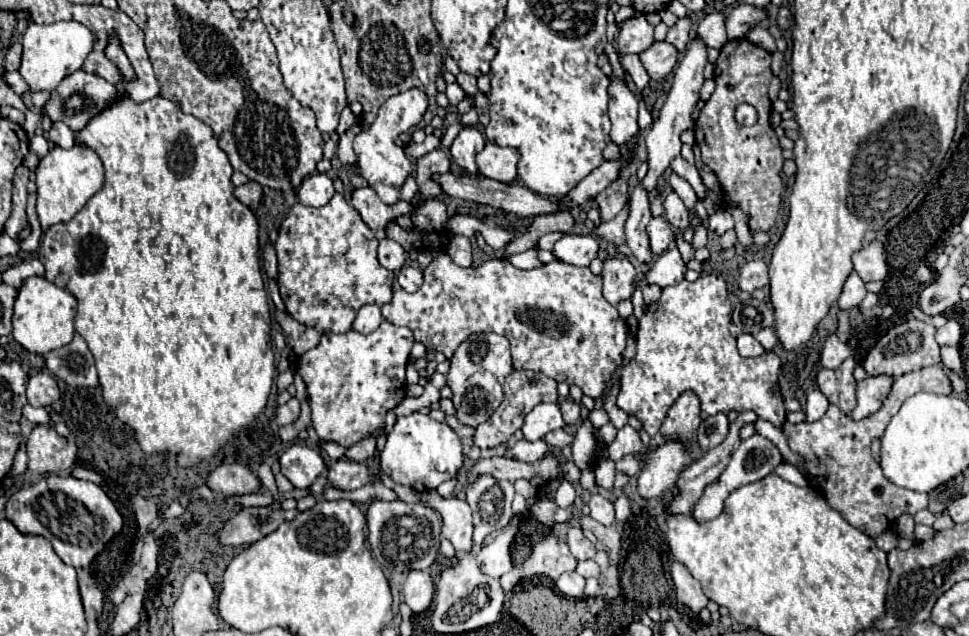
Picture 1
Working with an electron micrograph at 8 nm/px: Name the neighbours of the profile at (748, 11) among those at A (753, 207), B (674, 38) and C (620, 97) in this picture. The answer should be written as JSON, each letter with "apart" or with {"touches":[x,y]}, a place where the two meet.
{"A":{"touches":[736,39]},"B":"apart","C":"apart"}

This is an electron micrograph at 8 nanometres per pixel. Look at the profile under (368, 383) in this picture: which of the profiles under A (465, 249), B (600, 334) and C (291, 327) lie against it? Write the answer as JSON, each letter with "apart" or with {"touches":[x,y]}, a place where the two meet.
{"A":"apart","B":{"touches":[401,326]},"C":{"touches":[312,348]}}

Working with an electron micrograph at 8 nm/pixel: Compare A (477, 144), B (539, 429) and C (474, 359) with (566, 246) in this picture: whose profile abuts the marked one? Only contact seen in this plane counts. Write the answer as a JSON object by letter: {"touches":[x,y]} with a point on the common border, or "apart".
{"A":"apart","B":"apart","C":"apart"}

